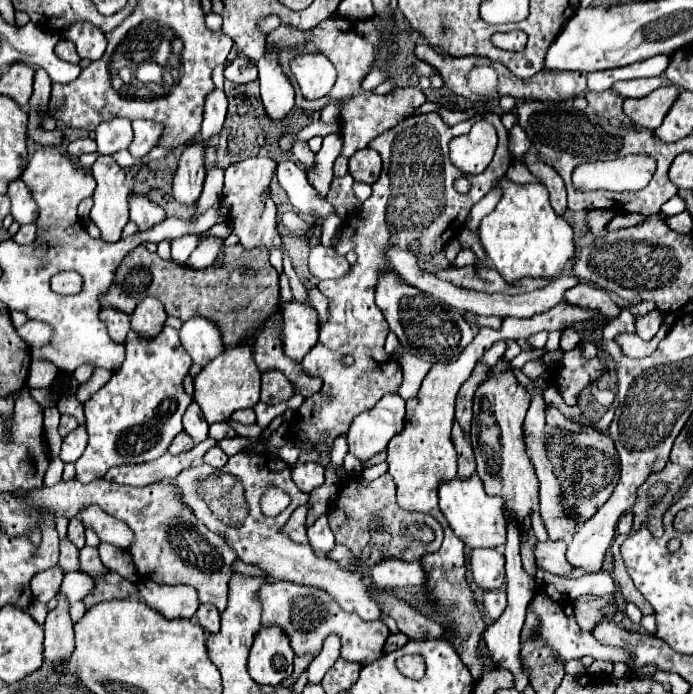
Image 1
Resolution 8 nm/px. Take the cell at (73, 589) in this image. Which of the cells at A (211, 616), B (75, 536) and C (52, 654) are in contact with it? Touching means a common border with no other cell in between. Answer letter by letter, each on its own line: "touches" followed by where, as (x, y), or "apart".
A: apart
B: apart
C: touches (66, 596)

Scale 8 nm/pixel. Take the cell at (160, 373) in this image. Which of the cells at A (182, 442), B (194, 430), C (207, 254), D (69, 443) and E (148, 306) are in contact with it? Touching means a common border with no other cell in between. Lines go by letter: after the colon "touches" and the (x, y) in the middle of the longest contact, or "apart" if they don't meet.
A: touches (174, 438)
B: touches (183, 414)
C: apart
D: touches (86, 443)
E: touches (144, 335)

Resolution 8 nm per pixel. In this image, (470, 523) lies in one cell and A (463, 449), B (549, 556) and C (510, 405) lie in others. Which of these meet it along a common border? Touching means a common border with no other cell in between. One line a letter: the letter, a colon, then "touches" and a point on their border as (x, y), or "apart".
A: touches (466, 477)
B: apart
C: touches (491, 494)

